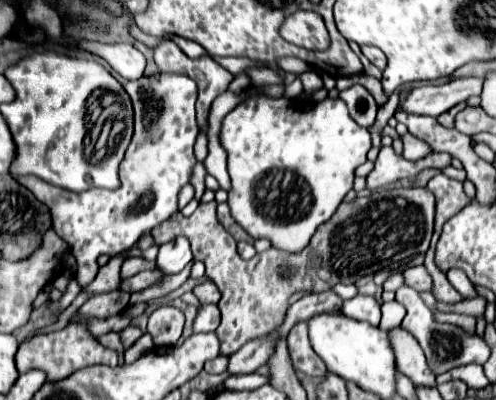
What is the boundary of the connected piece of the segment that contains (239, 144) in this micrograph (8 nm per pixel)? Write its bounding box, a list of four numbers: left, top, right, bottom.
[219,95,371,253]

